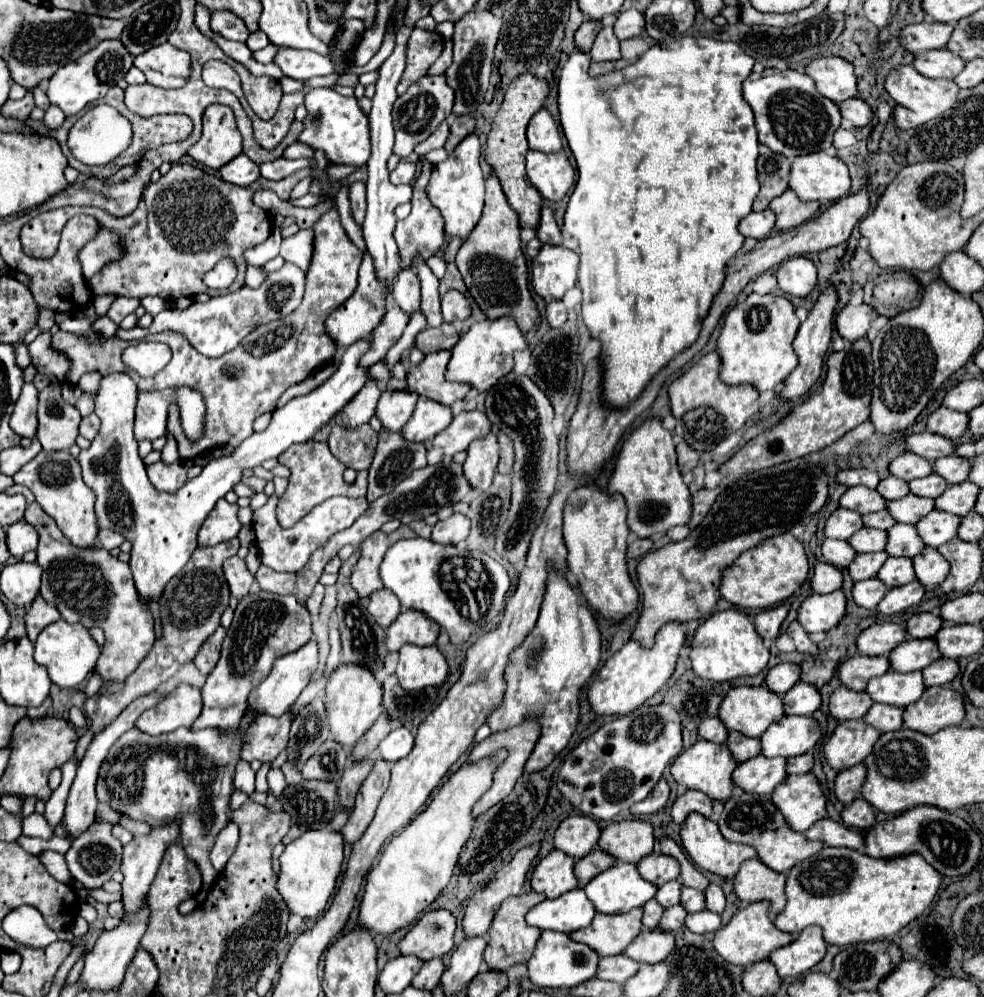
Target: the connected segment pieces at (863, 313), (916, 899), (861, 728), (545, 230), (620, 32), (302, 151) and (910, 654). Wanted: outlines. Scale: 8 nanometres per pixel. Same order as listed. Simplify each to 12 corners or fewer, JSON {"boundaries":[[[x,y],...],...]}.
{"boundaries":[[[847,304],[835,318],[845,340],[867,334],[877,312],[867,304]],[[825,846],[797,862],[789,934],[835,946],[887,938],[935,898],[919,854]],[[841,722],[823,746],[835,770],[863,762],[881,732]],[[543,206],[535,236],[545,244],[561,244],[561,230],[551,208]],[[629,8],[617,16],[615,36],[635,38],[645,26],[643,14]],[[295,142],[284,151],[288,159],[313,158],[310,146]],[[903,640],[889,654],[895,672],[921,670],[939,652],[935,640]]]}

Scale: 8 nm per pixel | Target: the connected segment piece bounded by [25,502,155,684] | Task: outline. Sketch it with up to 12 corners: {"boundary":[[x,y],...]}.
{"boundary":[[37,502],[41,596],[103,628],[95,674],[135,672],[155,642],[129,566],[75,548]]}

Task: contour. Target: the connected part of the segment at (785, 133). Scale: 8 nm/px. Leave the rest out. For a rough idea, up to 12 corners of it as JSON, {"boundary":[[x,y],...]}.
{"boundary":[[751,72],[743,96],[759,142],[795,158],[841,124],[807,74]]}

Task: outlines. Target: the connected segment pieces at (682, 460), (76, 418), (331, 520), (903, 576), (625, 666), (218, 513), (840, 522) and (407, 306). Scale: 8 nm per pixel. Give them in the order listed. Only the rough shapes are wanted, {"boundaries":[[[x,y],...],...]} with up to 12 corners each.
{"boundaries":[[[685,442],[677,444],[679,470],[691,472],[699,454]],[[61,386],[39,392],[37,440],[43,450],[67,450],[81,414],[63,402]],[[277,496],[253,510],[261,562],[299,572],[323,540],[367,510],[365,498],[335,496],[287,530]],[[889,558],[877,576],[887,588],[915,578],[911,558]],[[685,628],[629,640],[587,688],[599,716],[629,714],[671,678]],[[219,500],[199,530],[199,546],[237,536],[237,504]],[[837,508],[825,522],[825,536],[847,540],[863,526],[861,514]],[[399,272],[391,296],[409,314],[419,308],[419,278]]]}

